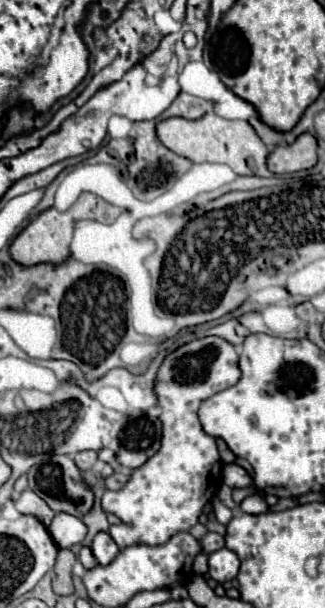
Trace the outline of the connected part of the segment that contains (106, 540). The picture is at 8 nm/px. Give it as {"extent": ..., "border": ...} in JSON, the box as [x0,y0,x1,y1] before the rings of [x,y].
{"extent":[92,533,118,565],"border":[[[98,533],[96,537],[94,537],[94,543],[92,543],[92,555],[96,557],[96,563],[98,565],[110,565],[112,561],[114,561],[114,557],[118,555],[118,547],[116,547],[116,543],[110,539],[110,535],[108,533]]]}

